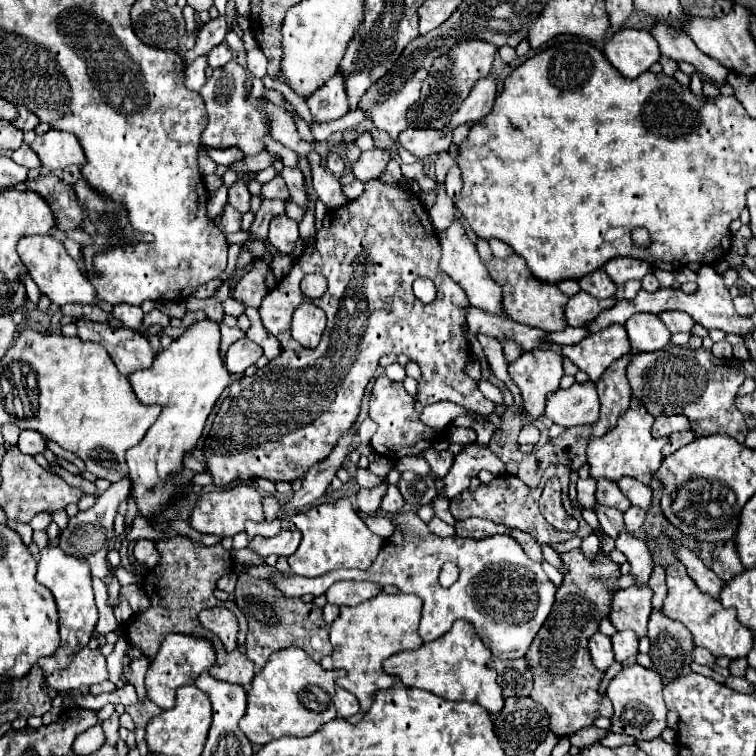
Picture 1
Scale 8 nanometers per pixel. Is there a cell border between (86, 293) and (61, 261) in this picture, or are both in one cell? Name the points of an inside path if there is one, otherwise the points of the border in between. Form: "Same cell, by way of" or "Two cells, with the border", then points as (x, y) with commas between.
Same cell, by way of (71, 280)

